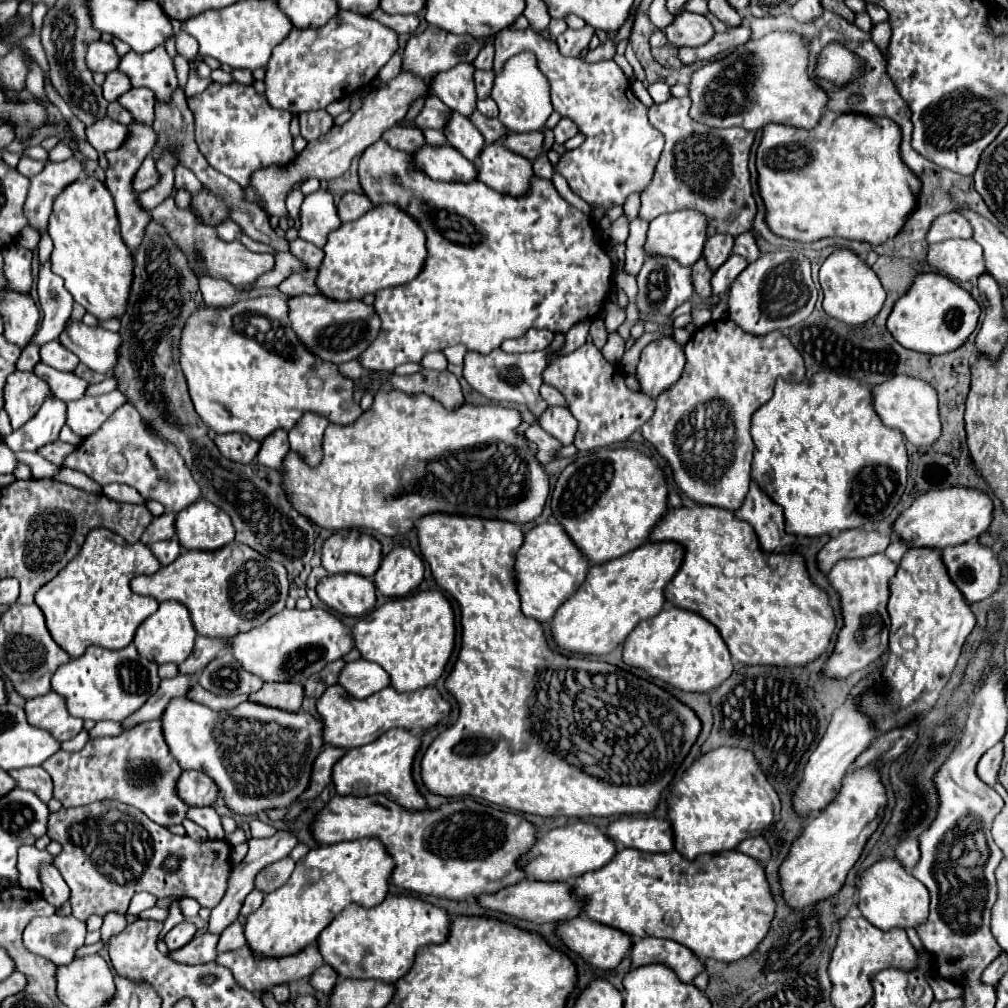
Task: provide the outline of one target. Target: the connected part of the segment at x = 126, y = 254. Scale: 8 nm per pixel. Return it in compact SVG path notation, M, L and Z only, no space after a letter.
M79 177L69 183L53 199L47 233L53 241L51 271L65 279L65 289L73 299L97 319L119 317L133 279L133 253L121 239L119 219L107 187L95 177Z

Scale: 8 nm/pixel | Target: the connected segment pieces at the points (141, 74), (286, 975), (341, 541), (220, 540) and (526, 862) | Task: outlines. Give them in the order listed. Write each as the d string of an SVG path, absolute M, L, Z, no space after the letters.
M155 47L155 51L143 55L129 51L121 57L119 71L131 79L133 87L149 87L161 101L167 101L177 87L173 59L167 55L165 47Z
M313 943L311 947L307 947L307 951L301 951L299 955L295 955L295 959L267 959L267 963L259 963L259 959L251 959L251 951L247 951L247 947L241 947L237 951L229 951L229 953L221 953L217 959L215 959L217 965L221 967L227 967L235 981L251 991L251 993L265 993L269 991L271 987L275 985L283 985L283 983L291 983L291 981L297 981L297 979L303 979L307 975L311 975L311 971L315 971L315 967L321 967L323 965L323 957L319 955L319 949L317 945Z
M337 531L321 549L321 565L329 573L357 573L373 577L381 563L381 543L359 531Z
M197 499L179 511L175 529L177 539L185 549L215 551L235 539L231 517L205 499Z
M577 821L567 827L551 829L549 833L541 835L535 841L535 845L527 851L527 855L523 857L521 867L525 875L533 881L573 883L579 875L605 867L613 859L615 851L617 851L615 843L611 843L611 839L607 839L607 835L603 835L603 831L599 831L593 823Z

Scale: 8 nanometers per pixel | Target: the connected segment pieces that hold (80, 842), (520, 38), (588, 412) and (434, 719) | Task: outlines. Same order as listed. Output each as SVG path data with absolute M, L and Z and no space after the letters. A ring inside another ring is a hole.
M97 801L85 807L51 813L47 837L63 847L53 859L53 865L71 889L69 901L73 915L81 921L87 921L91 915L105 917L111 911L125 915L131 897L141 891L147 891L157 899L191 897L201 907L213 909L223 899L231 875L231 845L227 841L193 841L187 835L173 835L167 827L153 823L139 809L119 801ZM125 829L133 829L133 847L125 843ZM169 855L183 857L181 869L175 873L165 873L161 869L161 863Z
M507 29L499 31L495 35L495 61L493 69L495 73L503 69L503 63L521 51L529 51L537 59L539 71L547 77L551 85L551 103L553 109L561 117L569 117L577 123L579 133L585 135L585 141L577 149L569 149L559 157L559 163L553 165L553 169L563 175L575 195L579 195L583 201L587 201L591 207L603 207L605 211L613 205L623 205L625 199L631 193L641 193L649 187L653 181L653 171L659 161L659 155L663 151L663 135L649 123L647 119L647 107L635 97L631 89L631 81L625 77L623 69L615 61L603 61L603 63L585 63L575 57L563 57L553 41L545 41L539 33L533 29Z
M583 343L573 353L555 359L543 373L543 381L551 383L565 395L569 411L579 421L575 435L575 447L579 451L607 447L629 439L655 409L655 401L651 397L627 389L621 371L607 363L593 343Z
M331 685L317 699L317 713L323 721L323 741L331 747L339 747L345 751L373 743L379 735L393 727L401 727L407 731L429 729L439 723L449 711L449 703L439 695L435 687L425 687L411 693L397 693L393 691L393 687L385 687L383 691L359 701L351 699L349 695L343 695L343 687Z

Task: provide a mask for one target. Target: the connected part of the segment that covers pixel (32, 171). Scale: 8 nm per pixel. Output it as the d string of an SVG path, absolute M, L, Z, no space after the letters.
M21 155L19 163L17 163L17 171L19 171L21 175L29 177L29 179L31 179L33 175L37 175L43 167L45 167L45 163L43 163L43 161L35 161L35 159L25 157L25 155Z

